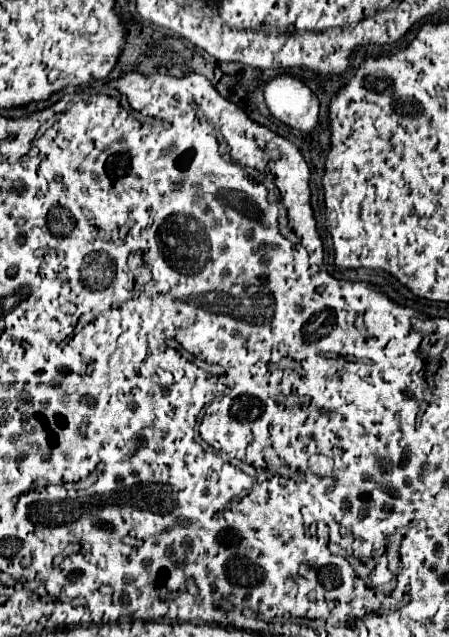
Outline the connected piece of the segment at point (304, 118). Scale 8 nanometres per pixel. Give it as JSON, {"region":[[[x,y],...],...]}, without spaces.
{"region":[[[276,76],[264,86],[264,100],[270,114],[290,128],[310,132],[318,124],[318,98],[298,78]]]}

